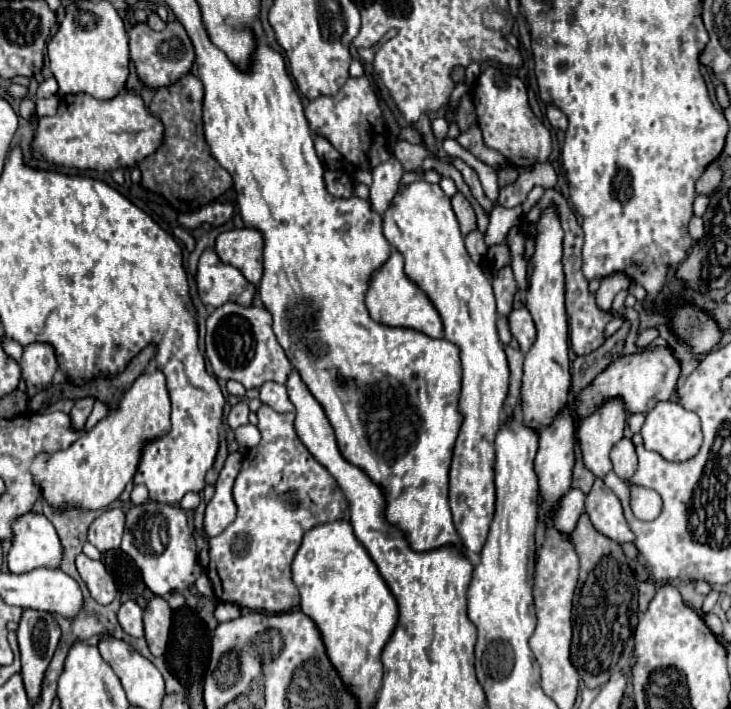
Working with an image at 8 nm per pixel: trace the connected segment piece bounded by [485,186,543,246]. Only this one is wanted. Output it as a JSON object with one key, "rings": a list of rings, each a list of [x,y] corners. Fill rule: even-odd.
{"rings":[[[535,186],[535,190],[531,190],[531,194],[527,196],[527,200],[517,206],[517,208],[495,208],[491,210],[491,222],[489,222],[489,228],[487,228],[487,234],[485,234],[485,242],[487,246],[491,244],[499,244],[505,240],[509,228],[513,226],[519,226],[521,224],[521,218],[529,212],[529,208],[543,196],[543,188],[541,186]]]}

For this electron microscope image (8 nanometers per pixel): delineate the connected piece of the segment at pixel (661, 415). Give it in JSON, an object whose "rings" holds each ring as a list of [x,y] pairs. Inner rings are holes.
{"rings":[[[659,402],[645,418],[645,424],[641,428],[641,436],[645,442],[647,450],[653,450],[661,454],[669,462],[685,462],[691,460],[701,444],[703,444],[703,432],[701,432],[701,422],[695,412],[685,410],[681,404],[675,402]]]}

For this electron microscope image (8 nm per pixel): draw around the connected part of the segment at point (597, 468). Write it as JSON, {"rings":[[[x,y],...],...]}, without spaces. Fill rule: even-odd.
{"rings":[[[607,398],[607,402],[601,402],[595,408],[595,412],[581,422],[579,442],[581,442],[581,450],[583,450],[583,462],[595,476],[603,478],[611,470],[609,452],[623,438],[625,422],[627,422],[627,408],[623,406],[623,398]]]}

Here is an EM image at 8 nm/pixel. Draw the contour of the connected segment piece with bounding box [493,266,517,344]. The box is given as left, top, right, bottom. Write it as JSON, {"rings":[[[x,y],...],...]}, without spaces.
{"rings":[[[509,266],[499,270],[499,276],[493,280],[493,292],[495,292],[495,298],[497,298],[497,314],[499,314],[497,328],[499,328],[499,338],[501,338],[503,344],[509,344],[511,342],[511,332],[507,328],[507,314],[511,310],[511,302],[513,302],[513,296],[517,292],[513,270]]]}

